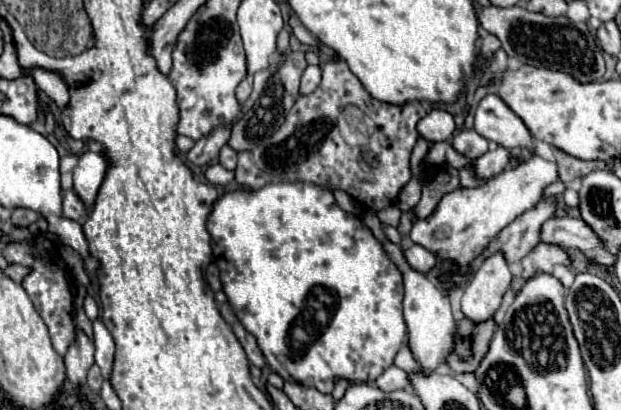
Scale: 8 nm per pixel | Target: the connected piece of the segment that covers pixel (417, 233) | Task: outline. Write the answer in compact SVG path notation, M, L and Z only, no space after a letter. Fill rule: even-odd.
M532 155L526 163L518 163L514 169L488 179L488 183L478 189L454 189L446 193L428 219L420 219L412 225L412 241L434 253L438 261L457 263L460 273L470 273L471 262L480 257L486 245L490 245L510 221L532 209L534 203L542 199L544 187L556 179L556 163Z

